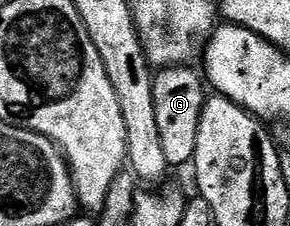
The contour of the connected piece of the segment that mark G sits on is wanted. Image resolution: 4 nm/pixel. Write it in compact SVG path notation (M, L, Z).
M191 65L169 66L161 69L153 77L152 91L154 92L154 116L158 120L158 137L162 139L162 149L166 152L169 167L184 166L195 159L195 145L198 144L199 121L202 120L203 108L206 101L206 82L199 73L192 71Z

